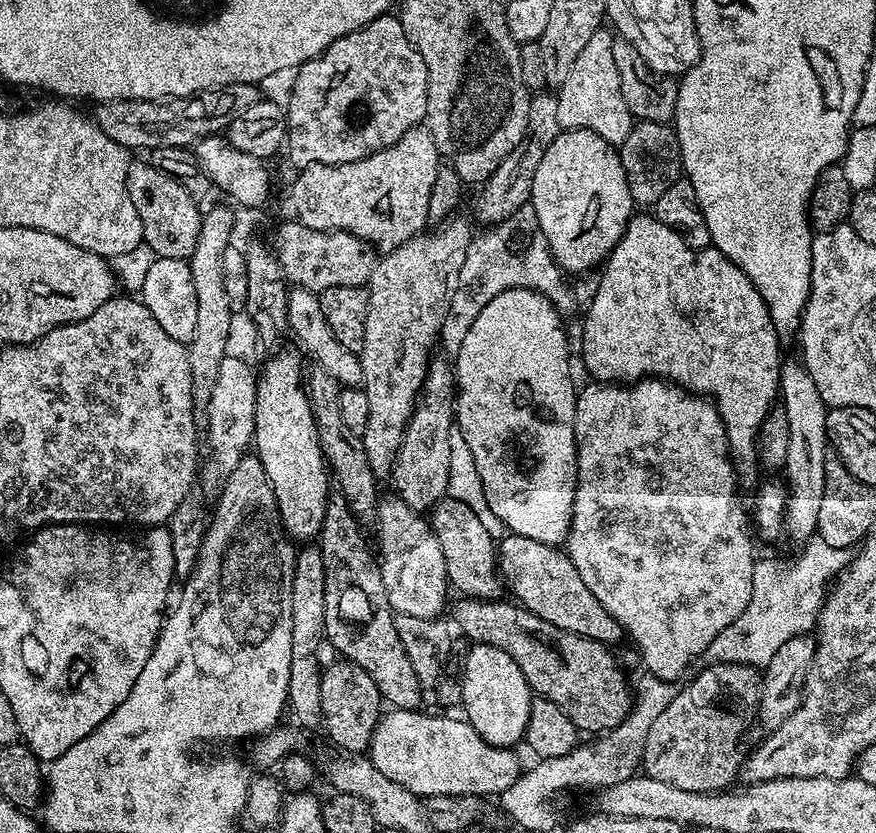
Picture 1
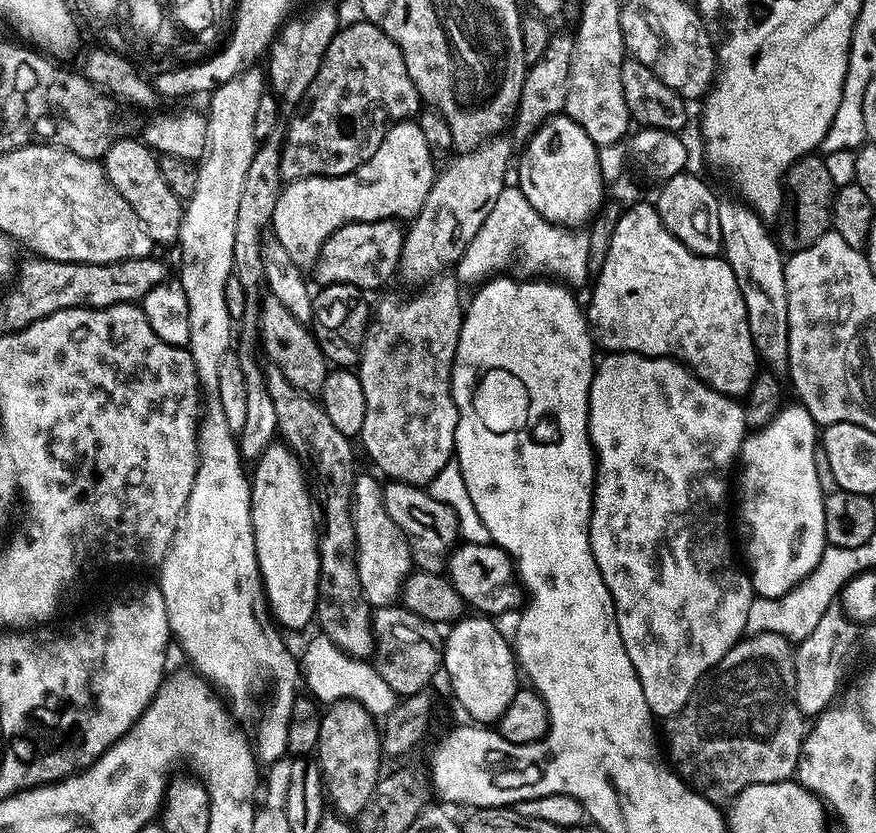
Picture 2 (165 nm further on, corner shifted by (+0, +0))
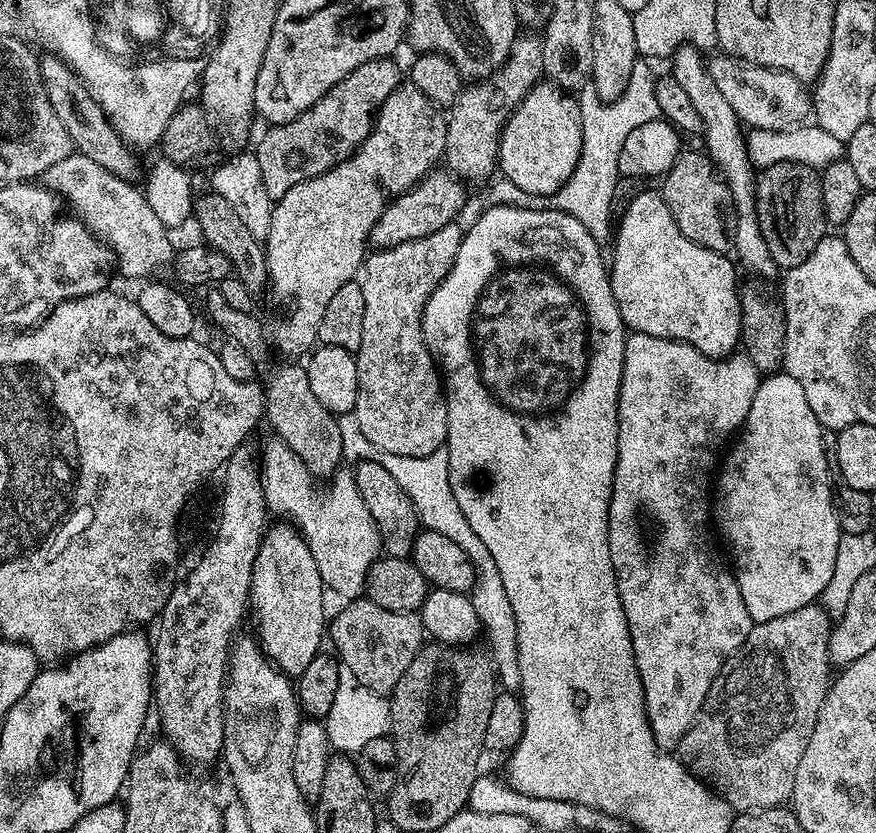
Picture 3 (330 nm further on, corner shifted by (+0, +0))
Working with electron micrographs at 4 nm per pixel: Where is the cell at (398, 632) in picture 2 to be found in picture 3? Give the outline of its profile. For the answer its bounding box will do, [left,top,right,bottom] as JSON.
[330,598,426,694]

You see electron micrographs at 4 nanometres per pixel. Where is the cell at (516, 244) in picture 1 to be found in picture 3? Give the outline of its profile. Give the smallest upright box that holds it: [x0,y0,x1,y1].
[487,62,661,246]

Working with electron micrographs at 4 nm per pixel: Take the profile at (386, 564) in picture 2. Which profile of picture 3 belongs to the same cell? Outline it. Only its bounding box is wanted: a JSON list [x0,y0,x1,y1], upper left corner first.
[259,438,382,601]

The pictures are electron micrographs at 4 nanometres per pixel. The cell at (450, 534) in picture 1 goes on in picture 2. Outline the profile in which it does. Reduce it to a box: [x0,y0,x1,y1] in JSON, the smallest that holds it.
[383,480,460,573]

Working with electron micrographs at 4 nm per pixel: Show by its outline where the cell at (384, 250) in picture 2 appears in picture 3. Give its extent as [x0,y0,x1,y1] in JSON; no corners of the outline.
[370,170,465,249]

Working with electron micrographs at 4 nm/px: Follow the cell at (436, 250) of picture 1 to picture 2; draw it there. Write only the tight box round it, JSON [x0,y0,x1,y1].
[399,138,512,284]

